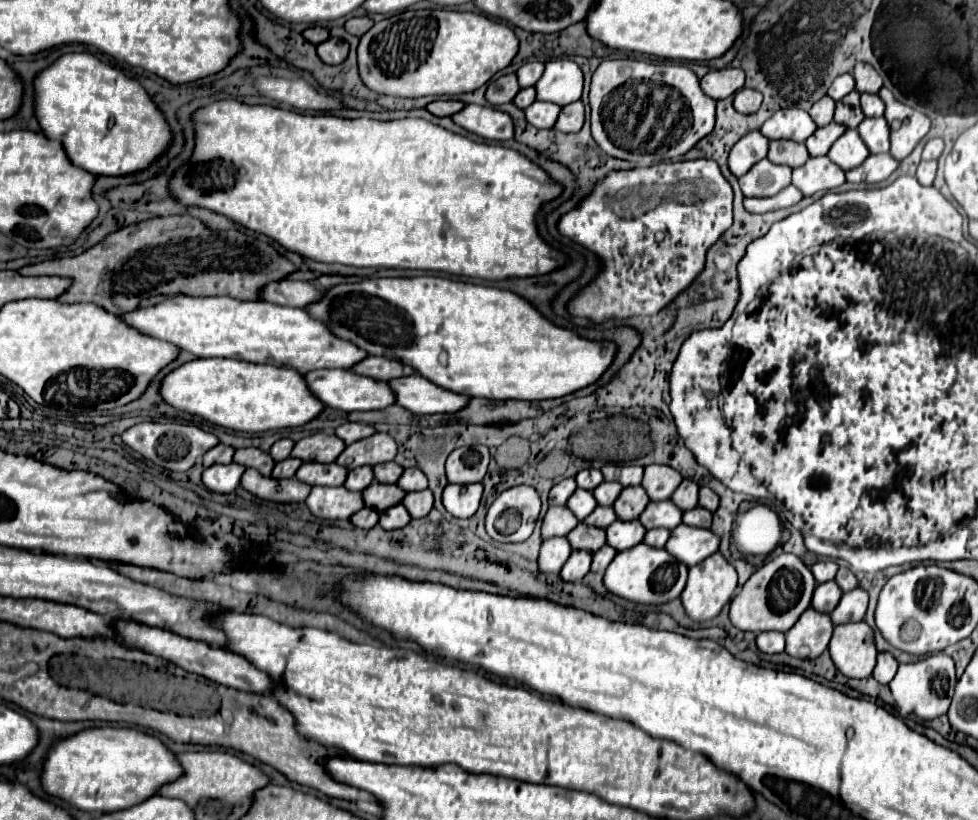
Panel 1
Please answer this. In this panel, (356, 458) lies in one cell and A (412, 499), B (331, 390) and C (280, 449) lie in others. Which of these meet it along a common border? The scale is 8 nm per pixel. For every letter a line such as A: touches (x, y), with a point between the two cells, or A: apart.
A: apart
B: apart
C: apart

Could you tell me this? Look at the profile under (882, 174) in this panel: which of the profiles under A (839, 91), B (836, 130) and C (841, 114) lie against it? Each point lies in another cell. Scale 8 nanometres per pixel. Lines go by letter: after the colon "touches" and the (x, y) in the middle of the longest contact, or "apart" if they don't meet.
A: apart
B: apart
C: apart

